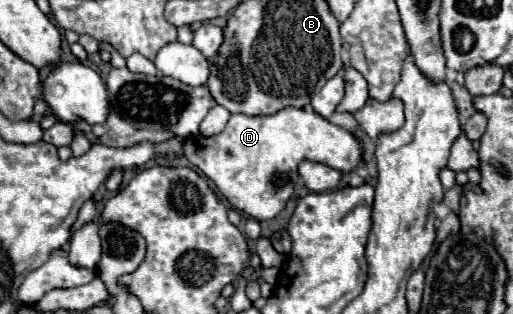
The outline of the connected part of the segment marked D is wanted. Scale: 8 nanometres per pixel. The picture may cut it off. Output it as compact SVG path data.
M288 106L270 116L232 114L226 128L220 134L214 134L214 136L196 134L188 140L194 144L194 148L186 150L186 158L216 184L216 188L226 196L232 208L256 220L270 220L286 206L288 198L292 196L298 164L302 160L322 162L340 172L350 172L352 168L356 168L356 164L362 158L362 146L352 134L330 124L328 120L324 120L320 114L316 114L310 108L294 108L294 106Z

